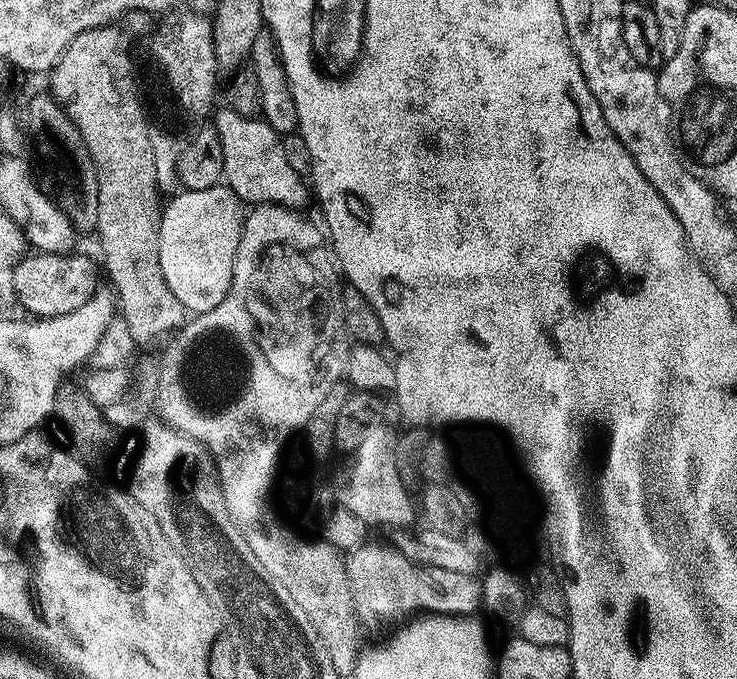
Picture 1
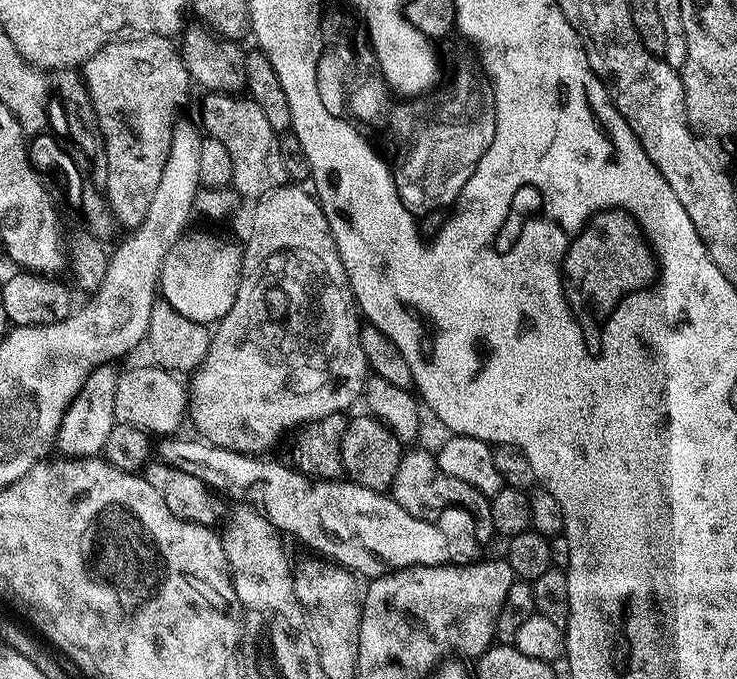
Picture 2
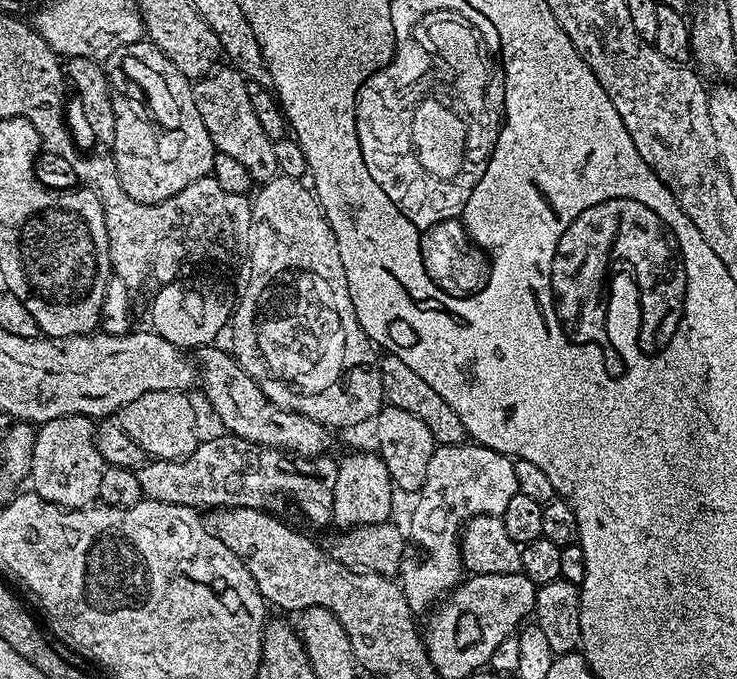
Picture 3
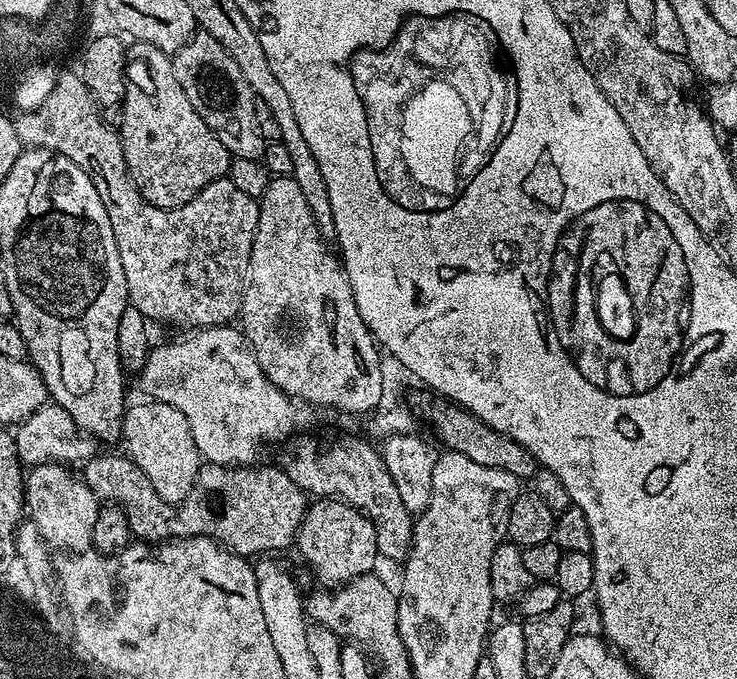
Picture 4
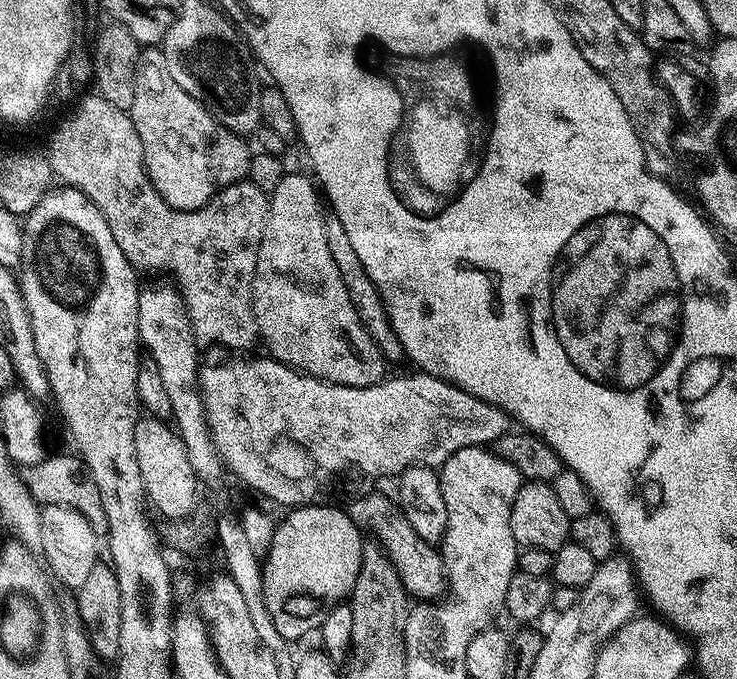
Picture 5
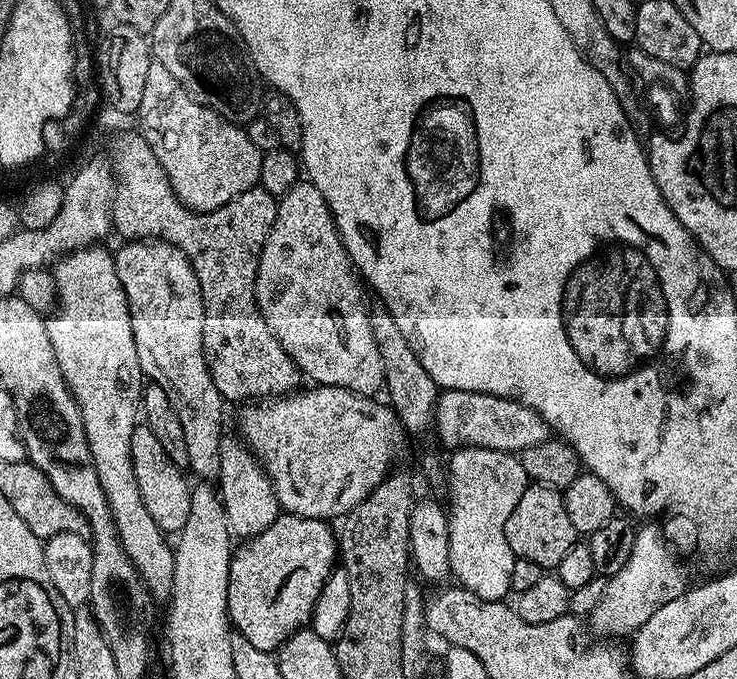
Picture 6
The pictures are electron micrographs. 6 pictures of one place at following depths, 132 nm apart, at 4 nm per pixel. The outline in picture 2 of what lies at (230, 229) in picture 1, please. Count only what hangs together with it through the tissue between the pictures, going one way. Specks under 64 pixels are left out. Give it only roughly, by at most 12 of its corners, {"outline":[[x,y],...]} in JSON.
{"outline":[[208,232],[166,254],[159,295],[215,325],[238,298],[244,254]]}

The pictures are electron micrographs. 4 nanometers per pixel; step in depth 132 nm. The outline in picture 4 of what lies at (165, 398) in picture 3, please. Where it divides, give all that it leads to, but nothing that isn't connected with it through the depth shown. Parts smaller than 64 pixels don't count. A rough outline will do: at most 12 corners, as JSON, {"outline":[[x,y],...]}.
{"outline":[[125,407],[122,444],[179,506],[202,467],[182,410]]}

